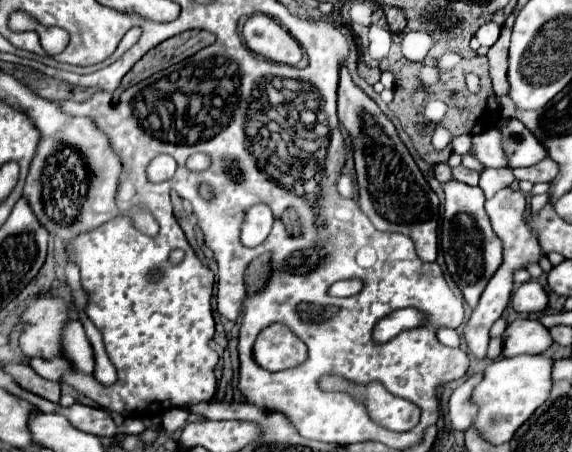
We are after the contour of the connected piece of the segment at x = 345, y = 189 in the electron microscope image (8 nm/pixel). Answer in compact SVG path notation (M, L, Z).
M341 172L341 178L337 180L337 190L339 190L341 196L345 196L345 198L353 198L353 192L355 192L355 188L353 188L353 180L351 180L345 172Z

